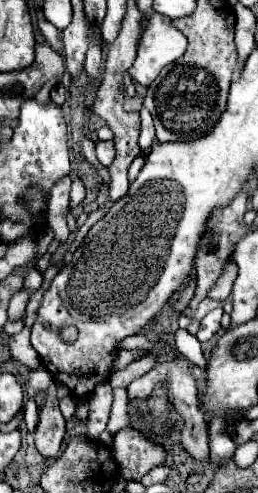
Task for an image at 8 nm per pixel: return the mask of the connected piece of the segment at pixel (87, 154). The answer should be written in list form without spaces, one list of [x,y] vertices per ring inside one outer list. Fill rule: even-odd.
[[[87,137],[81,141],[81,155],[83,155],[91,165],[97,165],[97,167],[99,167],[97,157],[95,157],[95,143],[93,143],[93,141],[89,141]]]

